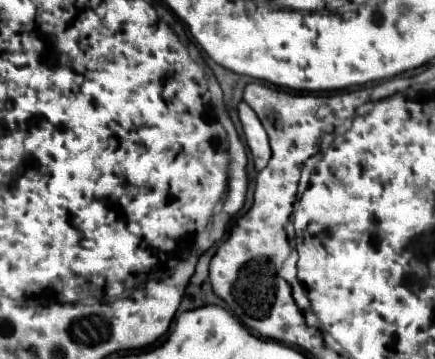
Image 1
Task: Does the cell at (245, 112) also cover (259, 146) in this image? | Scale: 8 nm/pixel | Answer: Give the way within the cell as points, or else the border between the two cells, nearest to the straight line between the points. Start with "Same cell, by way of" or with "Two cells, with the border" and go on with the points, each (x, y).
Same cell, by way of (262, 144)

